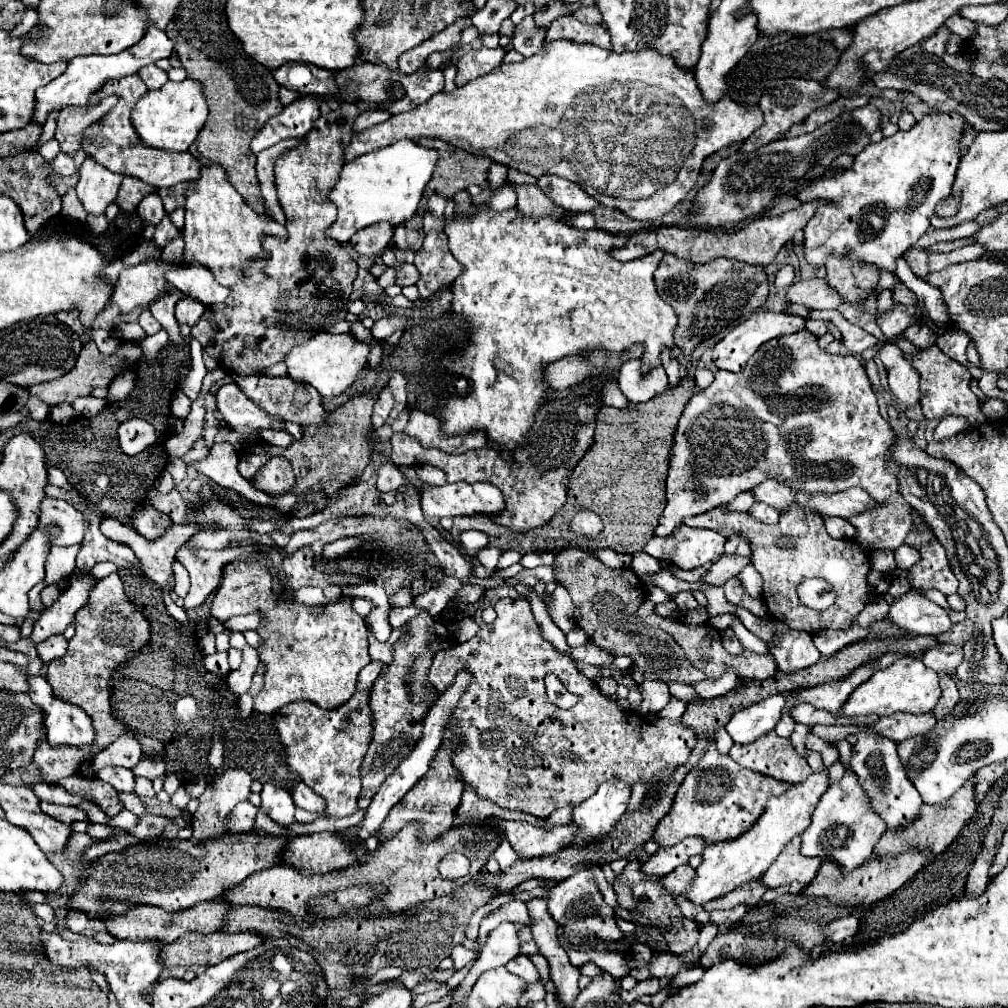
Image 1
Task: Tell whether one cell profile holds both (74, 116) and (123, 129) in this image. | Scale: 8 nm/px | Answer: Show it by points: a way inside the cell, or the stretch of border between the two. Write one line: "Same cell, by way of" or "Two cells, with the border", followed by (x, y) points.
Two cells, with the border (81, 147), (86, 129), (90, 125), (97, 123), (99, 118), (103, 117), (103, 114), (109, 113), (118, 104), (119, 100)

